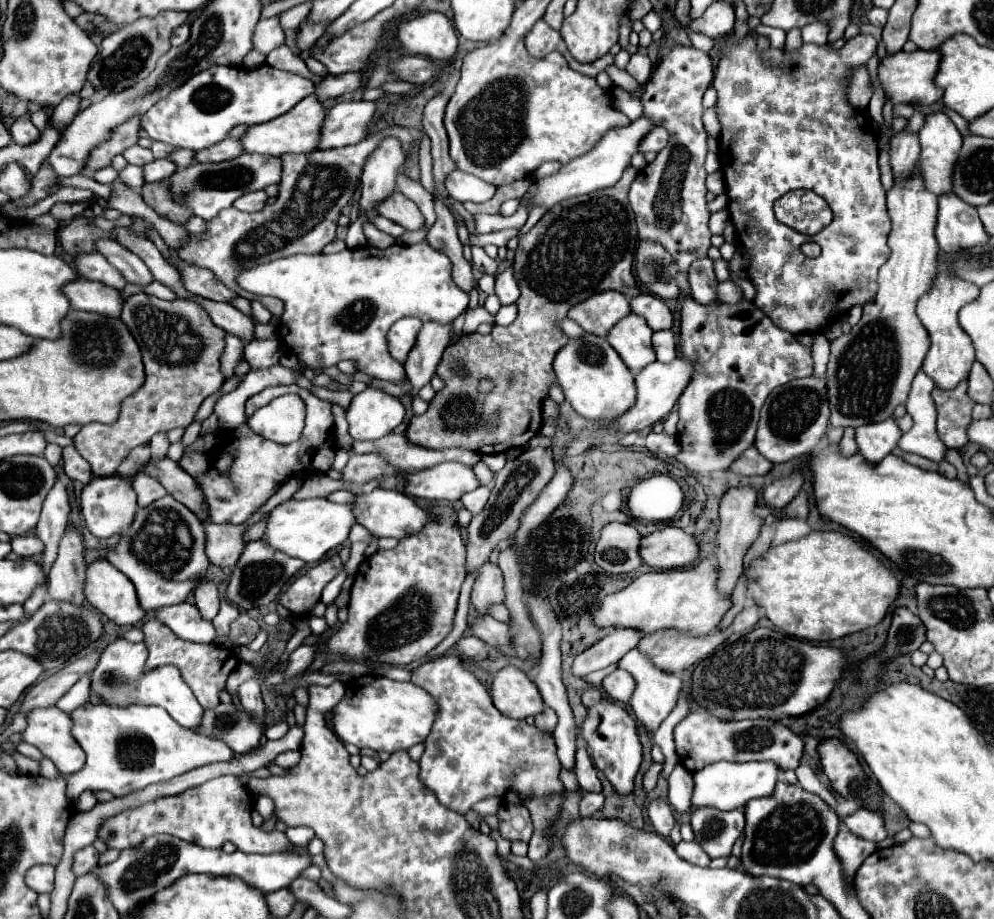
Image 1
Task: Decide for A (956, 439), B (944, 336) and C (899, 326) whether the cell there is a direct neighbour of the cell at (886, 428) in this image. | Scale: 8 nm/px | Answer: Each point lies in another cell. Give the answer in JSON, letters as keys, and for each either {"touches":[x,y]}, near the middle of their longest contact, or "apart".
{"A":"apart","B":"apart","C":{"touches":[873,422]}}

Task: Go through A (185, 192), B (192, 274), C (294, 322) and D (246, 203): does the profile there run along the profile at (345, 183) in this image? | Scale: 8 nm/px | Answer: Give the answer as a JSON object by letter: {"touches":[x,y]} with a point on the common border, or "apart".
{"A":{"touches":[281,169]},"B":{"touches":[213,275]},"C":{"touches":[267,262]},"D":{"touches":[249,211]}}

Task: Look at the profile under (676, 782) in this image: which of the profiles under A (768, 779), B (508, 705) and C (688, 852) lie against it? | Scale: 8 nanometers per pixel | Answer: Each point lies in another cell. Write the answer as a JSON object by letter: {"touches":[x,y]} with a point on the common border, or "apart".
{"A":{"touches":[692,789]},"B":"apart","C":"apart"}

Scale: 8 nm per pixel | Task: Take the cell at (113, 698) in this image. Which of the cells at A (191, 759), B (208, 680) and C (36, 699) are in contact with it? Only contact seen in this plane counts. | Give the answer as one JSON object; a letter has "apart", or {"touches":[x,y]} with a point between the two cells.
{"A":{"touches":[153,705]},"B":{"touches":[178,670]},"C":{"touches":[97,663]}}

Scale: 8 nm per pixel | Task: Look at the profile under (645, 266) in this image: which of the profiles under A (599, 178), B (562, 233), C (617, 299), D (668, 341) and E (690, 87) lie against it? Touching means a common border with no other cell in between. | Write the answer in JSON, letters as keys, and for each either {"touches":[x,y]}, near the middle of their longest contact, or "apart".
{"A":"apart","B":{"touches":[633,266]},"C":"apart","D":"apart","E":{"touches":[665,251]}}

